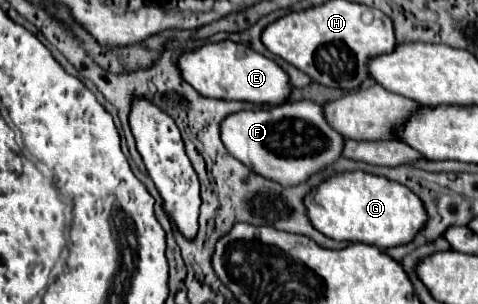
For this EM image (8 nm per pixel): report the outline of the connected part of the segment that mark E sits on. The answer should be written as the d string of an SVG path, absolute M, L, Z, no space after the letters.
M230 40L218 44L204 44L192 52L184 52L176 66L196 92L208 98L224 98L224 100L244 100L252 104L282 104L290 94L288 74L270 58L254 52L246 44L236 44Z

